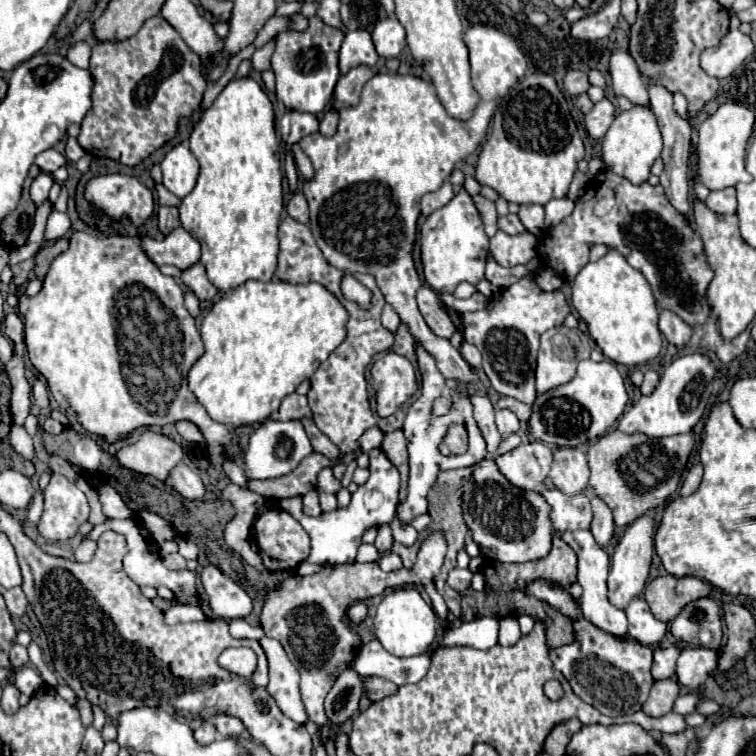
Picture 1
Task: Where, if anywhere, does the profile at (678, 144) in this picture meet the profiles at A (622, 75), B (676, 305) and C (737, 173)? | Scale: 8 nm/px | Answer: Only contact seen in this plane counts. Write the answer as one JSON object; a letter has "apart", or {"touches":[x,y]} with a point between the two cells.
{"A":{"touches":[648,92]},"B":{"touches":[671,203]},"C":{"touches":[693,140]}}

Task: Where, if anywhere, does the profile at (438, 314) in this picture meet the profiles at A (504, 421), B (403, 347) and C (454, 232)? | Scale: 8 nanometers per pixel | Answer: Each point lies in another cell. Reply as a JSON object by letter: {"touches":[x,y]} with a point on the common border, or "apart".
{"A":"apart","B":"apart","C":{"touches":[431,288]}}

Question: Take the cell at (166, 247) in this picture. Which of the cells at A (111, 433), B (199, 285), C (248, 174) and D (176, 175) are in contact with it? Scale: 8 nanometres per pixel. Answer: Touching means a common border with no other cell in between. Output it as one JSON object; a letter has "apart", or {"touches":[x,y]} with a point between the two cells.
{"A":{"touches":[146,253]},"B":{"touches":[191,266]},"C":{"touches":[195,239]},"D":"apart"}

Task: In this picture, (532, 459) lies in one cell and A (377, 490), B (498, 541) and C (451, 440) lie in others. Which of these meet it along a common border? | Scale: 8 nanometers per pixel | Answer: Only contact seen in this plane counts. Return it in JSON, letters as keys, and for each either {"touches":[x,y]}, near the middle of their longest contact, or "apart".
{"A":"apart","B":{"touches":[509,481]},"C":"apart"}

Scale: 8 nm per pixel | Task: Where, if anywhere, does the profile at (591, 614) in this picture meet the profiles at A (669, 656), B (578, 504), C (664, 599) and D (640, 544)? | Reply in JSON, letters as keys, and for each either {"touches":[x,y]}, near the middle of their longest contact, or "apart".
{"A":"apart","B":{"touches":[572,530]},"C":"apart","D":{"touches":[607,590]}}

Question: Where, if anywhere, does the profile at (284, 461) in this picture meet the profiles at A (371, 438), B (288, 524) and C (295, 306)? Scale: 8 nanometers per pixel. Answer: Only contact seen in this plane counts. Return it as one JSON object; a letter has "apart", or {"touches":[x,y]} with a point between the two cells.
{"A":"apart","B":"apart","C":{"touches":[261,422]}}

